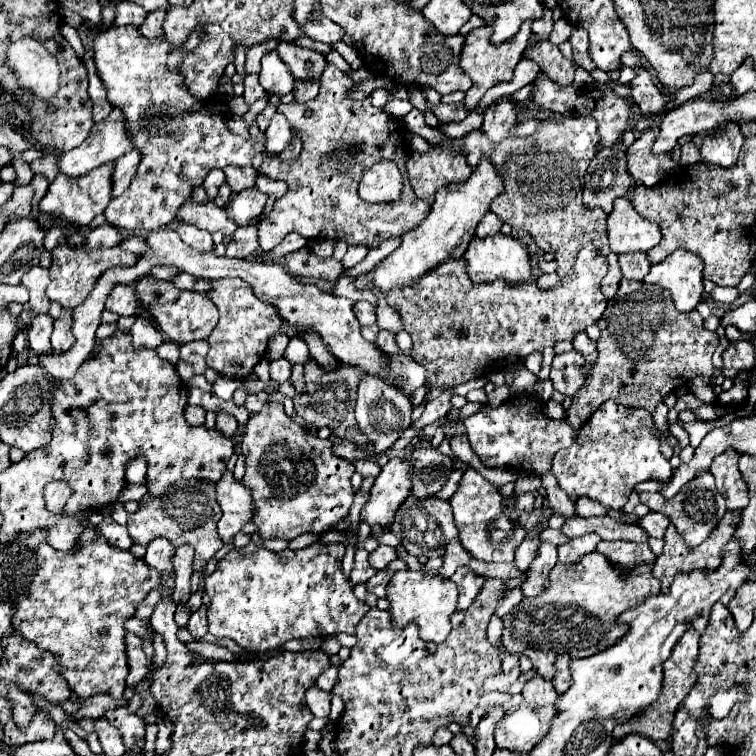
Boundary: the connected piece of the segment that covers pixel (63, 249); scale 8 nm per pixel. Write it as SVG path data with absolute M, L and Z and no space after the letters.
M59 240L57 248L51 254L53 254L53 262L51 262L51 268L49 268L51 282L49 282L47 290L45 290L45 294L49 296L49 300L59 302L63 308L69 308L69 310L77 308L85 300L101 274L107 268L137 264L137 254L127 252L121 246L113 246L113 248L103 248L103 250L97 250L97 252L89 252L89 250L85 250L85 246L71 248L67 244L67 240Z

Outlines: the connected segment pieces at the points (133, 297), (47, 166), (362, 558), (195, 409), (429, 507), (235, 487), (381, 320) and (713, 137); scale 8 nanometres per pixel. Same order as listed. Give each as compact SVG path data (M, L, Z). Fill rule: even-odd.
M123 284L115 286L107 298L105 308L119 316L135 316L137 308L139 308L135 286L123 286Z
M45 154L41 160L31 162L33 172L35 172L35 174L43 174L43 176L49 178L49 182L53 182L55 176L59 174L59 170L57 170L57 156L59 156L59 154Z
M357 548L355 550L355 564L353 564L353 570L351 570L351 582L353 584L367 582L377 572L375 568L369 566L367 558L369 558L369 552L365 548Z
M187 405L185 419L192 426L200 426L205 422L206 410L201 406Z
M407 498L401 508L397 510L395 522L393 522L393 534L401 540L401 544L405 546L405 550L413 556L427 556L427 558L435 558L435 556L443 556L445 554L445 546L449 540L457 538L457 528L451 516L451 508L447 500L439 500L439 498Z
M227 470L223 478L217 482L217 502L221 506L221 520L219 520L219 536L225 544L233 542L235 534L241 532L243 524L253 518L253 498L249 488L233 478Z
M373 284L369 285L373 293L378 298L378 306L376 308L376 323L378 327L382 329L387 329L394 334L404 330L401 317L399 316L399 314L397 314L397 312L393 310L393 308L391 308L387 304L385 296L380 292L379 289L374 287Z
M737 124L719 126L715 134L707 134L699 152L701 160L719 166L733 166L743 146L743 134L739 132Z

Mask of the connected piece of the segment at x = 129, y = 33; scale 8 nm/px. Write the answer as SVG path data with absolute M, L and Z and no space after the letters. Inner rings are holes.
M113 26L95 34L93 52L95 52L93 62L95 62L97 74L103 86L107 88L107 100L111 102L111 106L117 106L123 110L127 118L125 124L131 134L131 142L143 154L131 186L125 190L125 194L113 198L103 212L107 222L111 222L113 226L127 232L155 232L157 228L167 226L175 218L183 200L189 198L195 186L203 184L205 176L213 168L225 168L229 164L247 166L251 164L257 152L263 152L263 144L259 140L231 134L229 128L225 126L225 116L211 114L209 102L193 98L187 92L183 78L177 72L167 70L169 42L165 38L147 40L147 38L141 38L135 26Z

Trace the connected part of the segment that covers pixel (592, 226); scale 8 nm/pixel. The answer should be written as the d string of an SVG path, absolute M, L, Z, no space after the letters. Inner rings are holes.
M565 116L561 122L553 118L541 120L537 132L529 138L505 138L499 144L491 142L483 132L475 130L467 136L467 162L473 166L481 156L489 156L501 170L505 192L491 202L491 212L503 222L519 226L531 234L543 252L555 254L557 274L565 278L575 264L581 244L593 242L597 250L609 260L609 272L603 278L601 290L613 298L623 278L617 254L611 252L607 240L607 214L603 210L585 208L581 192L585 188L585 170L597 152L599 136L593 116Z

